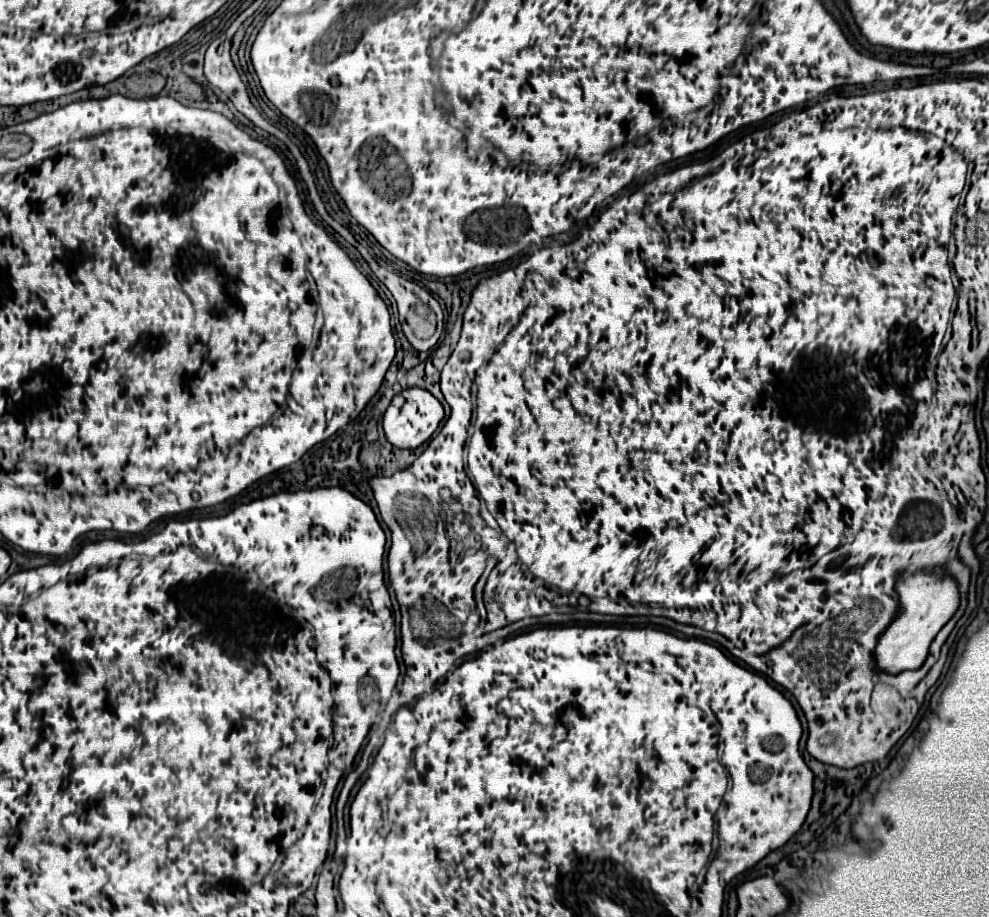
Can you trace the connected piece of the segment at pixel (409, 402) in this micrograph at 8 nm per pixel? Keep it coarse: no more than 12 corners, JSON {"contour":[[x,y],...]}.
{"contour":[[406,388],[384,412],[386,440],[418,448],[444,408],[428,390]]}

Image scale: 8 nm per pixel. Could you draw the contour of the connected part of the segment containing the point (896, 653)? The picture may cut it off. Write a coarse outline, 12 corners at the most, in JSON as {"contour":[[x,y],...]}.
{"contour":[[944,566],[898,572],[874,670],[918,670],[960,606]]}

